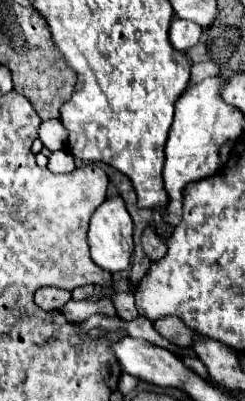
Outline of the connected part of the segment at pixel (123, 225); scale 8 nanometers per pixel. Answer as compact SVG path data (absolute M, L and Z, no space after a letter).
M115 195L115 197L109 197L105 199L93 213L91 217L91 225L89 225L89 249L91 249L91 259L111 271L111 273L117 273L117 271L123 271L129 267L131 263L131 255L133 255L133 221L125 209L125 201Z

